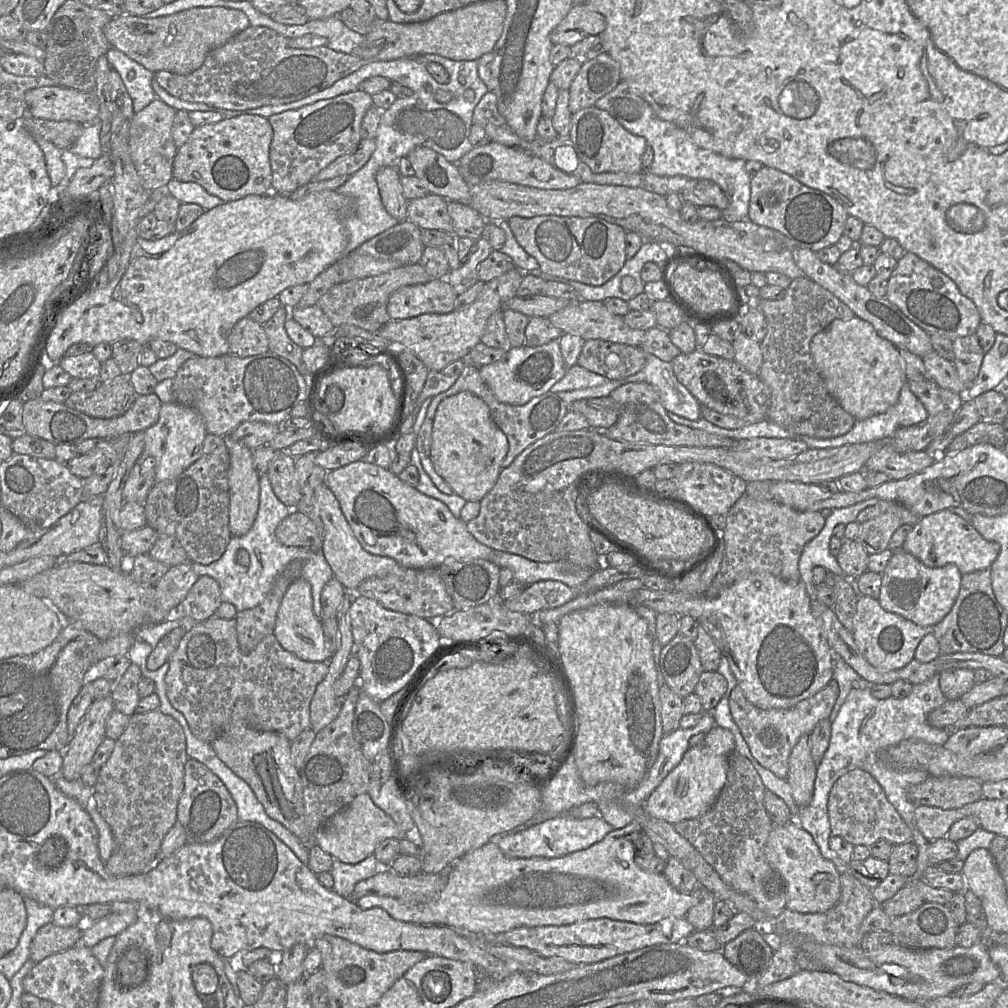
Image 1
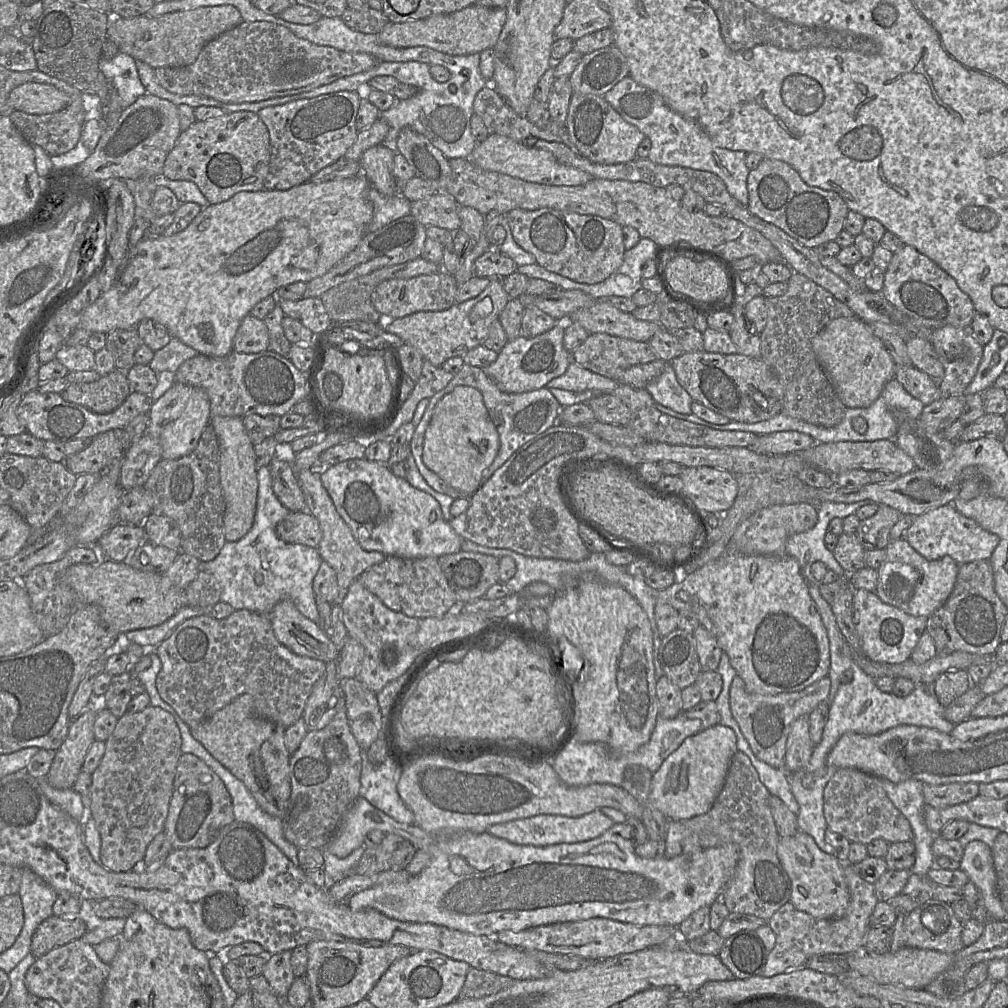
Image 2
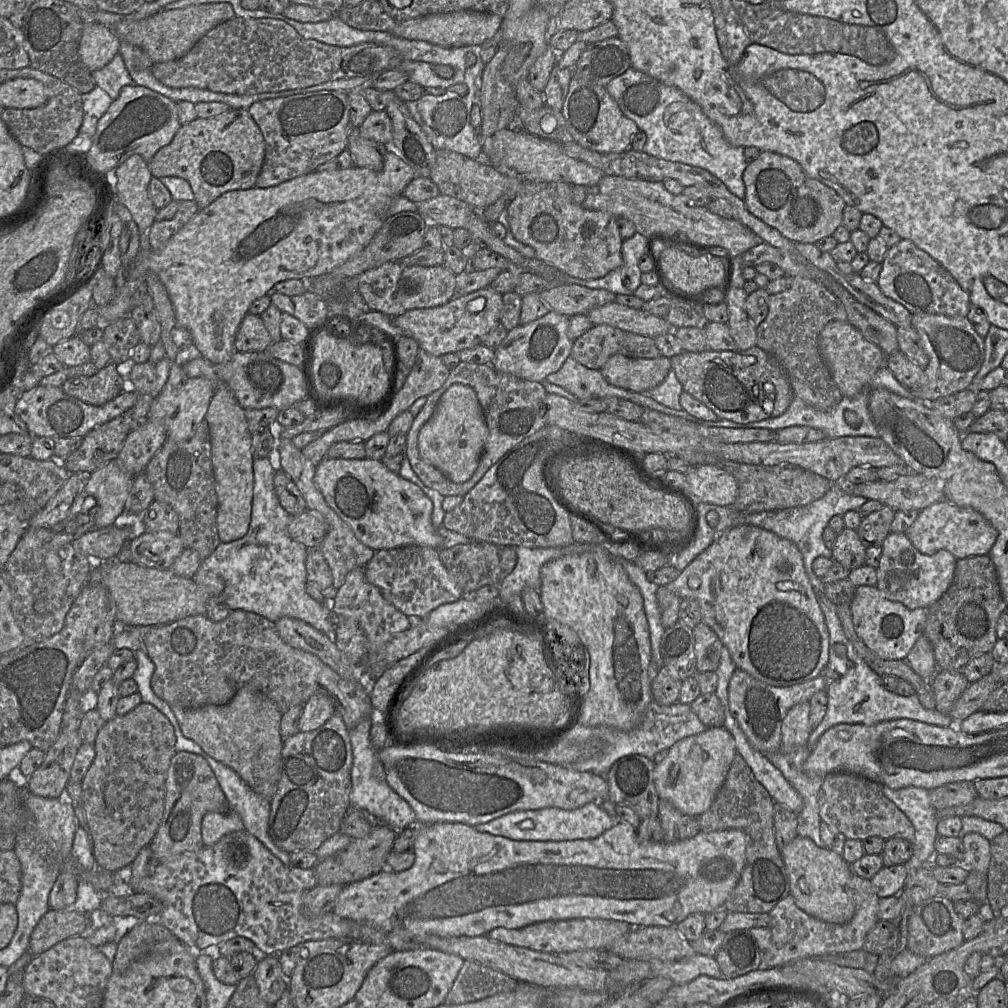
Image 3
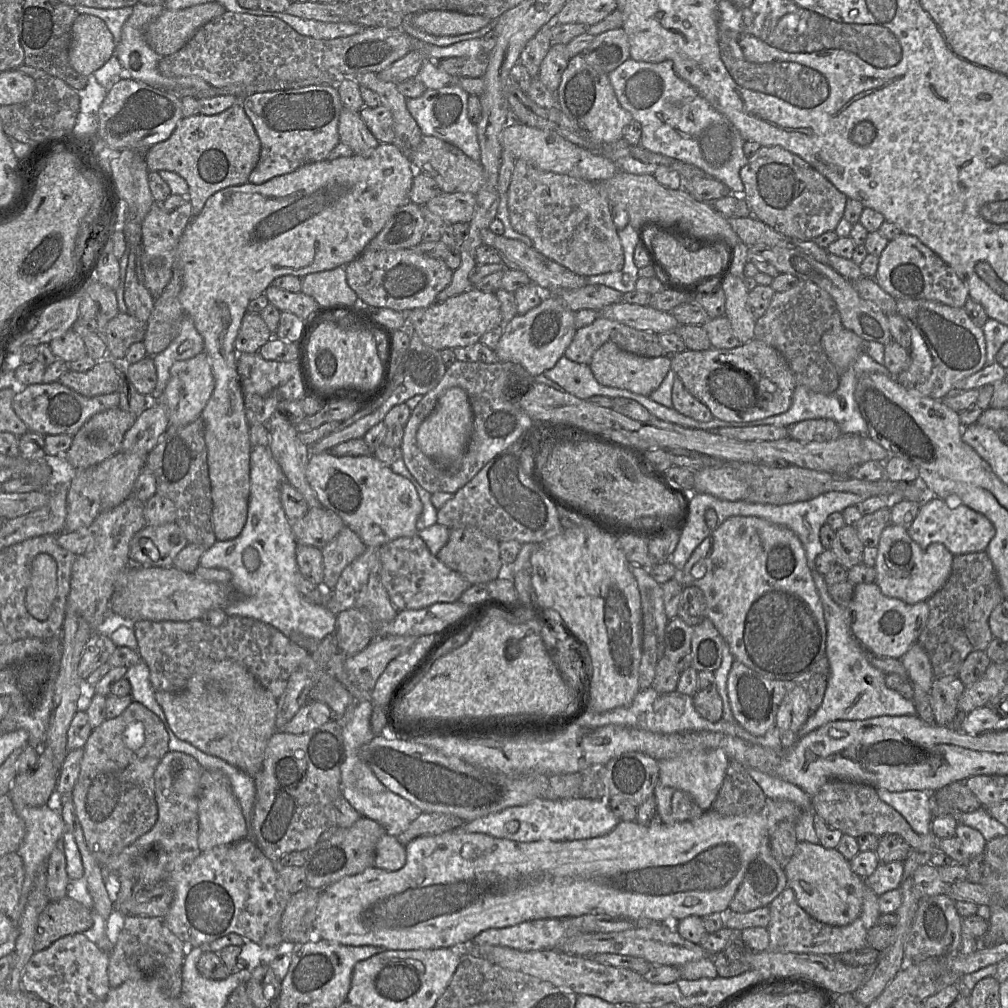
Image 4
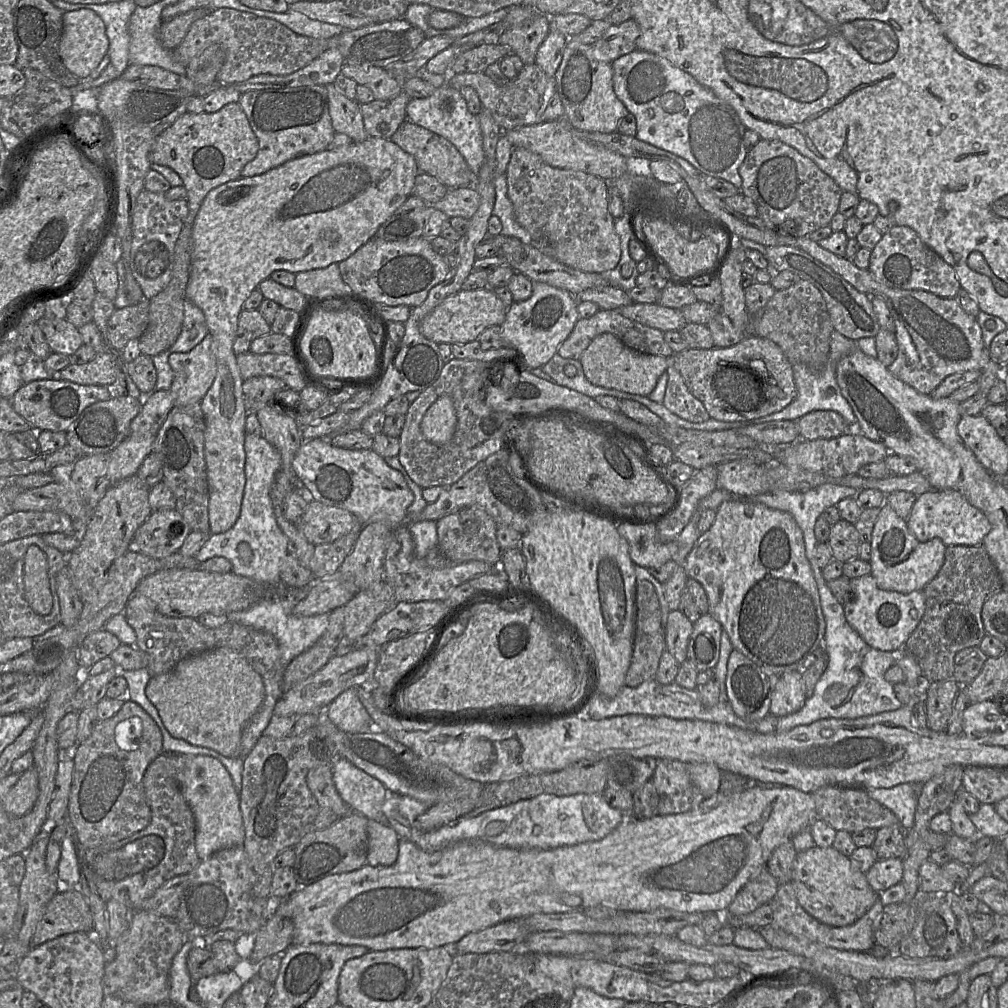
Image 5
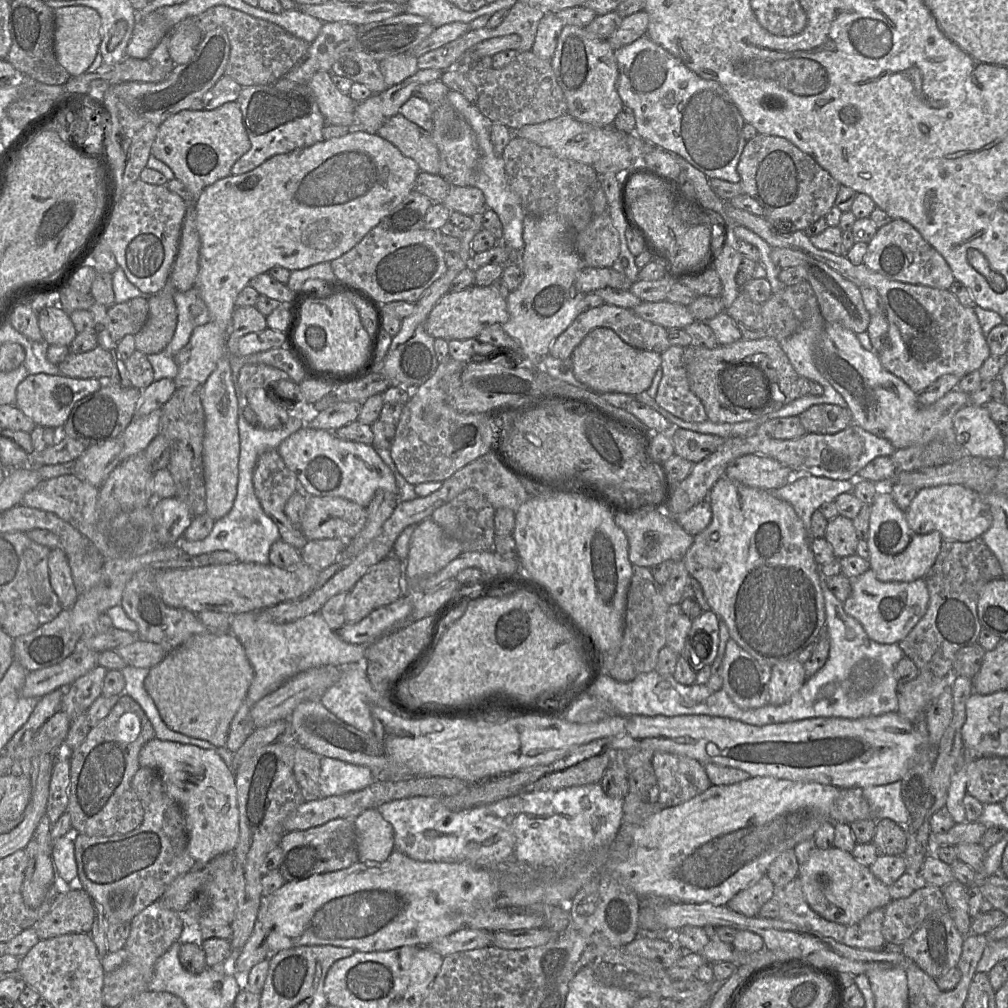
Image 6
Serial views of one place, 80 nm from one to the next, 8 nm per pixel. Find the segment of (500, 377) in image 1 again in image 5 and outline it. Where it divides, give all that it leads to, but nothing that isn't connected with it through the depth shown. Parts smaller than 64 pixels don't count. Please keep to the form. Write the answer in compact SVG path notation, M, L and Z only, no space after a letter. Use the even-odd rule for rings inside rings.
M532 281L532 287L532 294L527 300L514 302L507 309L505 320L502 323L502 339L507 344L505 347L513 347L517 350L519 361L523 358L528 367L540 368L553 357L580 318L577 311L578 303L568 291L537 281Z

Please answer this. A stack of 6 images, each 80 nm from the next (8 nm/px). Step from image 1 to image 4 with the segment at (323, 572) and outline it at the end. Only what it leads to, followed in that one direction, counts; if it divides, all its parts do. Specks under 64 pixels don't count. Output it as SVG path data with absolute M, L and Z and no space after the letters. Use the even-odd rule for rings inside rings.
M252 446L250 450L250 496L248 504L248 517L246 524L243 528L241 534L232 540L228 541L216 541L215 544L208 550L205 550L200 559L200 565L205 568L222 568L228 570L232 575L232 580L230 585L237 591L237 601L231 603L225 608L227 616L241 616L254 618L256 620L262 621L264 623L270 624L280 630L286 637L290 639L291 635L303 635L305 637L312 638L314 640L321 640L326 635L335 633L337 617L332 611L330 611L326 606L315 604L310 602L295 586L295 573L300 570L296 561L296 547L297 541L291 529L291 522L287 518L285 511L282 507L280 498L280 488L281 484L285 480L284 473L274 459L269 446Z

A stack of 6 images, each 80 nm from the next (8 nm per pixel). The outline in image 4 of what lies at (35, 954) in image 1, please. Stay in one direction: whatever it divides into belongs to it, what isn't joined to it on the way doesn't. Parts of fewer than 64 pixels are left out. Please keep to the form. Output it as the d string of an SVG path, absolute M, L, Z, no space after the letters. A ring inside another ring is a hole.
M71 897L51 901L39 916L34 952L46 949L62 937L84 933L93 924L93 911Z

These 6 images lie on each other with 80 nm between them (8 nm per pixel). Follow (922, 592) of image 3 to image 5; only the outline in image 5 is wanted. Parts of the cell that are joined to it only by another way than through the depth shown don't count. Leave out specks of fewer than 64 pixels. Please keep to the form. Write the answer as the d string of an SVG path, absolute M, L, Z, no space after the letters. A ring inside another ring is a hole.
M886 502L880 509L872 531L871 575L880 589L908 594L924 590L938 574L945 557L946 546L939 538L918 541L908 530L907 522L900 518Z

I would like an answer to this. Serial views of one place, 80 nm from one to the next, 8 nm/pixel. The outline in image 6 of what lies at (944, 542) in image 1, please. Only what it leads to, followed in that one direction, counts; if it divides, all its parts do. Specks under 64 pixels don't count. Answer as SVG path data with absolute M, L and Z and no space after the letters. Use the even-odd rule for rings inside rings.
M946 484L918 490L905 512L909 527L917 534L938 531L942 541L969 542L981 537L992 524L989 506L976 491L959 484Z

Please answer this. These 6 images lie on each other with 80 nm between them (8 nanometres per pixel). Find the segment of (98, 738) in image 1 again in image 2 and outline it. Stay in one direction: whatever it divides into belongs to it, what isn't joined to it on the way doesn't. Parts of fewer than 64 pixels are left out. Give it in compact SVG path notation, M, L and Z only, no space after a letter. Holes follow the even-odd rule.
M99 710L82 711L78 718L71 720L67 737L59 749L46 776L54 788L72 788L81 771L85 756L93 742L94 722Z

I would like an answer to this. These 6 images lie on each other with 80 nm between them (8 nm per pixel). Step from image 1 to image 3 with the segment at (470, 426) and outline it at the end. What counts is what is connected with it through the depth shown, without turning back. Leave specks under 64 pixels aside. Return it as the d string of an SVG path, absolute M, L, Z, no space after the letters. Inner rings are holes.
M455 383L440 397L432 416L421 427L418 449L421 459L454 483L469 480L478 467L488 436L482 407L474 389Z

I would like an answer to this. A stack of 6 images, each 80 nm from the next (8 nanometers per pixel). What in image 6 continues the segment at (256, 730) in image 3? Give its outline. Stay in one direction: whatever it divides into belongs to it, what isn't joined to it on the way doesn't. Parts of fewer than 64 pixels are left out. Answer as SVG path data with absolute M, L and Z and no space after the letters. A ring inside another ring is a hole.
M206 633L190 637L167 653L160 663L150 669L144 680L144 689L169 729L222 748L226 747L230 725L246 699L253 677L253 668L237 637L231 633Z

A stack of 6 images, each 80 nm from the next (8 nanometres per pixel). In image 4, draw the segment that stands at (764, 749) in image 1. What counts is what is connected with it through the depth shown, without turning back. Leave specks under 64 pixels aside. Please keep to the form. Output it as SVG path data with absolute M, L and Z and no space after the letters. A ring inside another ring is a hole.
M734 660L727 679L727 693L733 716L748 732L762 736L776 726L776 715L783 698L798 684L803 683L766 678Z

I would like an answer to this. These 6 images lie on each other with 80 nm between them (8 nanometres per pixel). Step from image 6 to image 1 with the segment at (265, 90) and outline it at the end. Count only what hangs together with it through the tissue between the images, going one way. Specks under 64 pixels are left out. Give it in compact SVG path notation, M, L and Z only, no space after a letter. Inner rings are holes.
M357 89L268 117L273 128L269 149L271 191L289 196L335 159L353 150L362 139L363 117L372 106L372 96Z

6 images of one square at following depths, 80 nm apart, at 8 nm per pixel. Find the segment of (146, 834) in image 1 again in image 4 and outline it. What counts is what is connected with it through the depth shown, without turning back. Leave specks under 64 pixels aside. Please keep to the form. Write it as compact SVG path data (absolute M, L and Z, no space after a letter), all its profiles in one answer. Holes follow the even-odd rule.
M135 701L121 715L102 722L85 743L72 800L86 845L100 866L155 825L154 772L169 751L168 743L160 718Z

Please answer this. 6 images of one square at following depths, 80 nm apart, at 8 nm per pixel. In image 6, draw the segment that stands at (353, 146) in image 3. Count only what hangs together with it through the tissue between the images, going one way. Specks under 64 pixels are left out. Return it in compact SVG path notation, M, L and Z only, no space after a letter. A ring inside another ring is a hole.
M319 71L308 81L317 104L325 119L325 125L356 127L355 110L357 102L343 94L331 78L331 72Z

